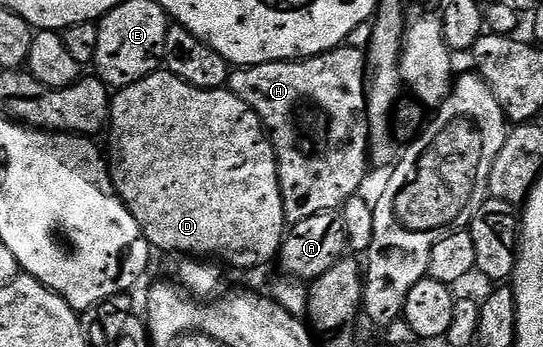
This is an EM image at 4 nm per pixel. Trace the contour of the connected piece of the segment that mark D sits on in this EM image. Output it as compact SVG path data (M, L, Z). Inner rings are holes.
M158 70L112 97L108 132L107 163L113 186L154 249L226 260L237 268L278 259L287 221L277 177L277 153L255 110L234 92L196 88L168 70Z

